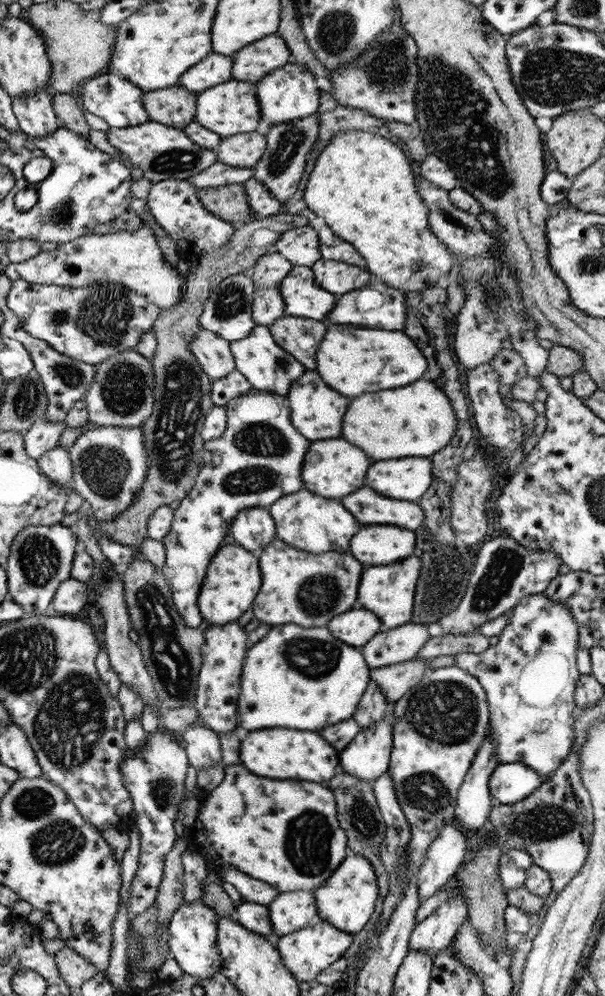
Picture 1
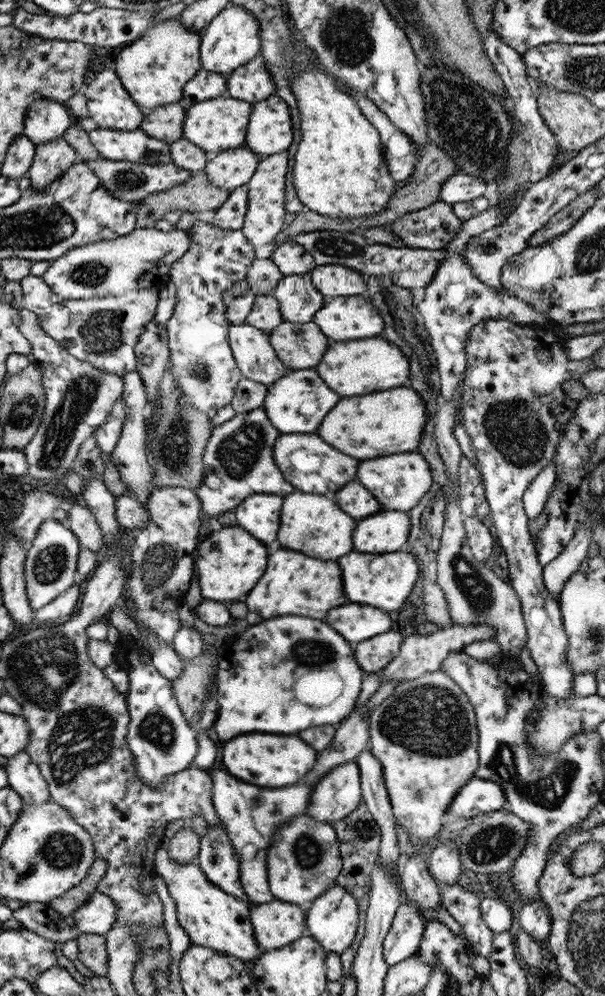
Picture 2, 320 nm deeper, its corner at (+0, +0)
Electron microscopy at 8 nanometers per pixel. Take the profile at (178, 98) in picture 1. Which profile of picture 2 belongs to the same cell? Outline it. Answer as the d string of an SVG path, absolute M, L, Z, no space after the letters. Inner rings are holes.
M181 102L145 111L145 118L140 129L154 138L170 145L183 138L184 119L187 107Z

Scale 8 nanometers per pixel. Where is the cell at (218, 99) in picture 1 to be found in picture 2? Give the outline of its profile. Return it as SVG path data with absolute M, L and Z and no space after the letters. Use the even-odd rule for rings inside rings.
M226 94L204 102L194 102L185 112L183 138L211 156L225 150L237 149L245 142L252 112L252 104Z

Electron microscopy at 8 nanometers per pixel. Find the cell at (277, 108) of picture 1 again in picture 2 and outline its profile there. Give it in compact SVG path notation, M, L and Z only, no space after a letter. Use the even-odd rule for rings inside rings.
M275 93L253 105L244 144L260 158L269 157L292 146L293 132L289 103Z

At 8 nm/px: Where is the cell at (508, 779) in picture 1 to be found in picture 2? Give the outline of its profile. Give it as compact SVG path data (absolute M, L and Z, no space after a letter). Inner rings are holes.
M472 777L458 792L450 806L450 814L462 820L498 811L506 806L506 797L499 784Z

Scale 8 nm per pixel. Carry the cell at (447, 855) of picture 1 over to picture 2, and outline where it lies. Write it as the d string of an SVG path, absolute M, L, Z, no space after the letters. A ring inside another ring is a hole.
M402 903L384 939L383 956L386 965L398 965L413 957L420 949L425 926L426 918L419 912L419 907Z

